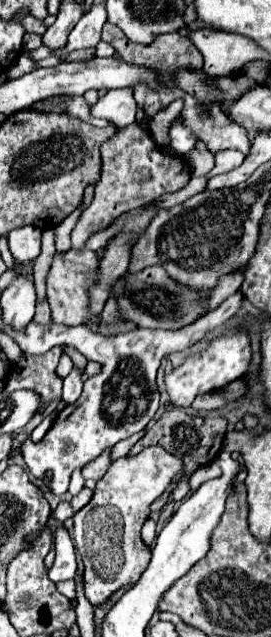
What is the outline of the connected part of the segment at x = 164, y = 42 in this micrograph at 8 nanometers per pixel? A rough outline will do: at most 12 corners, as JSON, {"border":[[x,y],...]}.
{"border":[[105,22],[103,40],[121,60],[169,74],[201,68],[201,52],[185,34],[133,44]]}

